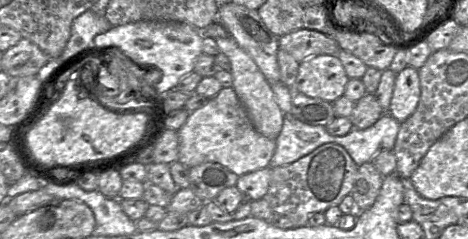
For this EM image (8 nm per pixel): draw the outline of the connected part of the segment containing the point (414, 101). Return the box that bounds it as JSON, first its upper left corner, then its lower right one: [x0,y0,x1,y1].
[388,66,419,123]

